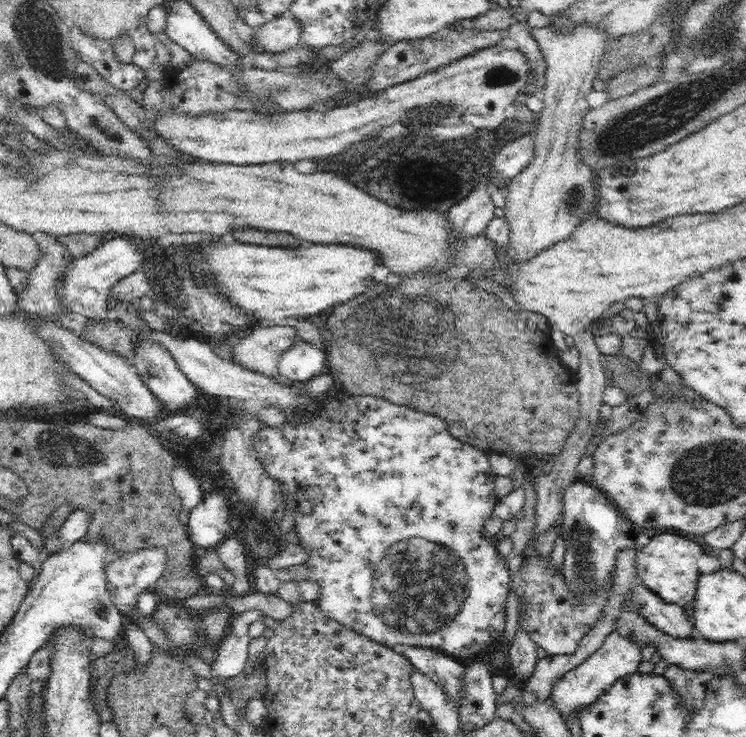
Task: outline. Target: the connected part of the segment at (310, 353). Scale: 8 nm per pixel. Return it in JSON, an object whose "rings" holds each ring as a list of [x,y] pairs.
{"rings":[[[296,331],[294,339],[290,348],[280,354],[277,365],[279,374],[292,381],[304,382],[326,372],[327,354],[324,349],[304,340]]]}

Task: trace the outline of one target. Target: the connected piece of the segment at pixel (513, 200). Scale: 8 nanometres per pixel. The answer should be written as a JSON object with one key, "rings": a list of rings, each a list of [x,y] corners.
{"rings":[[[532,23],[530,26],[531,28],[528,30],[528,32],[530,32],[530,36],[532,36],[532,38],[537,40],[537,44],[539,45],[542,54],[544,54],[544,59],[546,59],[546,84],[544,84],[543,89],[539,93],[539,97],[542,99],[544,106],[539,114],[538,128],[534,127],[535,154],[533,159],[530,160],[530,164],[528,164],[526,168],[522,168],[522,170],[520,170],[516,176],[509,178],[506,188],[506,205],[504,210],[507,222],[509,223],[509,229],[511,230],[511,233],[509,234],[511,241],[508,247],[511,249],[511,251],[513,251],[513,254],[516,255],[516,257],[532,256],[534,252],[538,252],[538,250],[546,248],[546,246],[552,244],[554,240],[560,240],[560,238],[568,237],[568,234],[572,232],[572,228],[576,226],[576,222],[580,220],[580,216],[584,216],[584,212],[591,210],[591,212],[595,213],[594,208],[595,203],[597,202],[596,188],[593,186],[593,174],[595,172],[595,168],[586,163],[584,160],[583,153],[579,147],[580,132],[583,131],[584,124],[586,124],[586,116],[588,116],[588,114],[590,114],[589,112],[592,110],[592,108],[590,108],[590,104],[588,104],[588,94],[594,90],[593,82],[595,78],[599,78],[597,73],[602,68],[605,59],[608,58],[605,53],[606,50],[604,49],[604,45],[602,44],[604,36],[598,34],[596,29],[578,27],[575,31],[568,31],[565,35],[556,35],[556,33],[550,33],[550,31],[546,29],[546,26],[537,28],[533,26]]]}

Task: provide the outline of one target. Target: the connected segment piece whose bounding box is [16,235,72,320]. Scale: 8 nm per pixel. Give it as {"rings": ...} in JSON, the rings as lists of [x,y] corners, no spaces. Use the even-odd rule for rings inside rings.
{"rings":[[[50,235],[41,239],[39,245],[44,258],[30,271],[27,288],[22,292],[16,291],[21,298],[21,308],[55,320],[53,314],[59,310],[60,303],[52,292],[52,286],[56,284],[56,276],[60,276],[61,269],[72,259],[58,239]]]}

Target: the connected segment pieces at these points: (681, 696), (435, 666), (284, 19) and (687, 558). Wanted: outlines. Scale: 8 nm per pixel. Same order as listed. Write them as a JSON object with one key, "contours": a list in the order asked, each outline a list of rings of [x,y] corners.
{"contours":[[[[669,665],[663,678],[669,683],[672,694],[676,695],[676,702],[680,703],[681,710],[684,710],[688,718],[694,718],[704,708],[706,689],[700,683],[696,671]]],[[[407,647],[400,650],[416,665],[417,671],[442,687],[446,701],[459,710],[467,695],[468,666],[433,648]]],[[[289,15],[270,18],[252,34],[249,53],[280,54],[297,48],[300,42],[300,23]]],[[[662,533],[651,538],[650,543],[638,549],[635,557],[637,577],[642,580],[644,588],[660,596],[666,603],[677,603],[697,584],[697,561],[707,551],[705,546],[700,546],[692,540],[686,540],[681,535]]]]}

